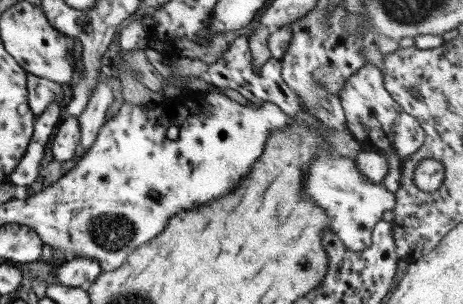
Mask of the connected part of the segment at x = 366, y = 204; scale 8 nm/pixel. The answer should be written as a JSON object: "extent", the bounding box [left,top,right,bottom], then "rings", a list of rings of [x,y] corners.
{"extent":[300,149,395,251],"rings":[[[318,149],[318,155],[302,179],[300,194],[323,209],[328,217],[329,229],[351,251],[361,251],[371,245],[373,226],[381,220],[384,211],[392,211],[395,206],[394,193],[382,183],[368,180],[357,169],[355,160],[339,156],[329,149]]]}

